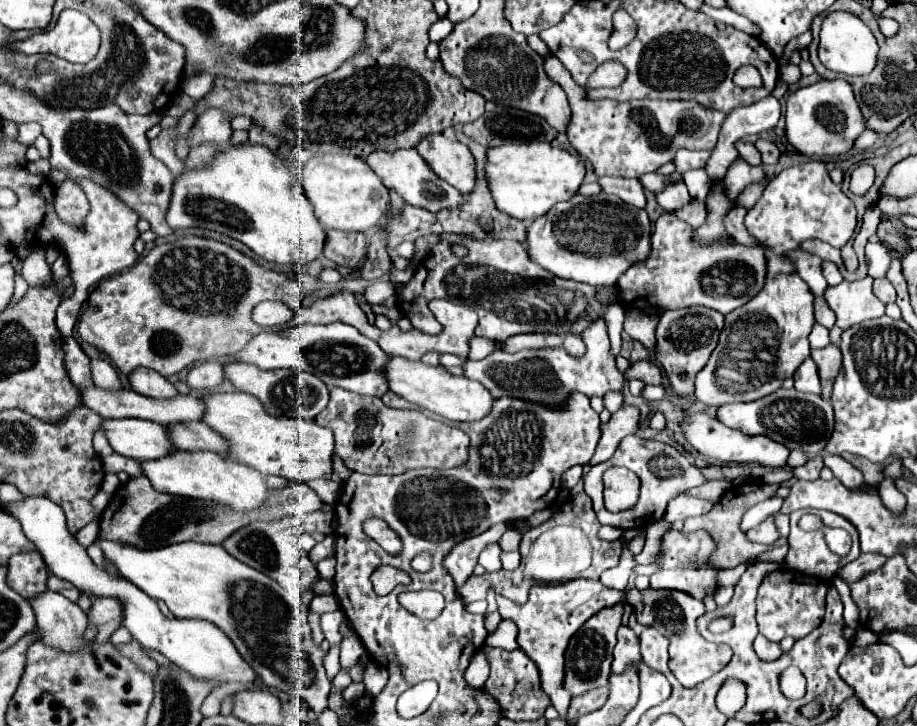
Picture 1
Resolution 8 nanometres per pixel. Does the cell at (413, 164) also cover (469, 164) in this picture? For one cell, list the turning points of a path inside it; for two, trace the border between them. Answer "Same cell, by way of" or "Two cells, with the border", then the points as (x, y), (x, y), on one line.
Two cells, with the border (414, 148), (425, 160), (425, 163), (443, 181), (458, 189), (462, 194)

